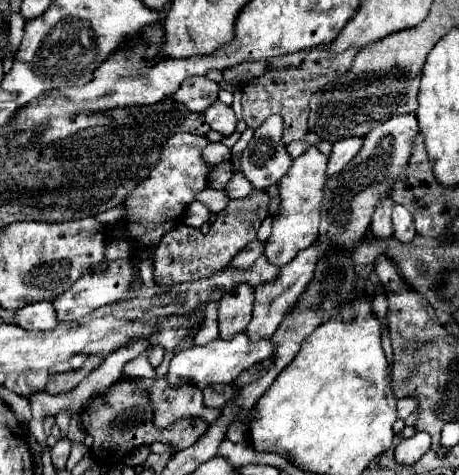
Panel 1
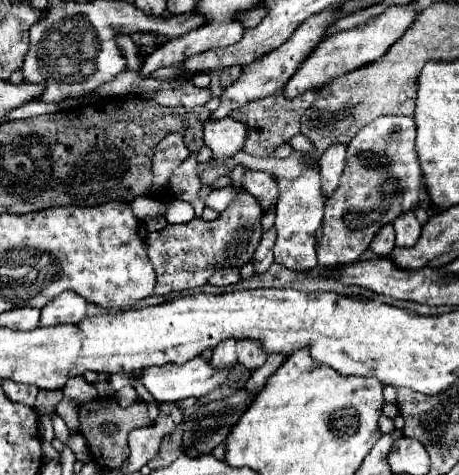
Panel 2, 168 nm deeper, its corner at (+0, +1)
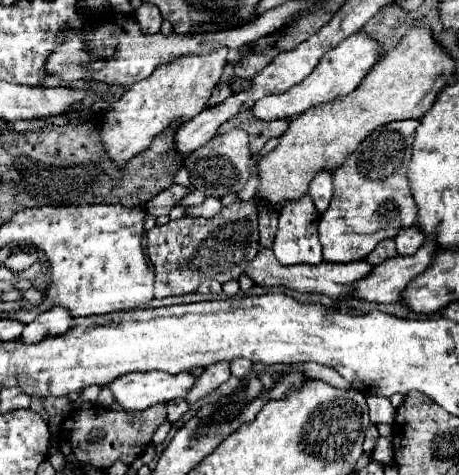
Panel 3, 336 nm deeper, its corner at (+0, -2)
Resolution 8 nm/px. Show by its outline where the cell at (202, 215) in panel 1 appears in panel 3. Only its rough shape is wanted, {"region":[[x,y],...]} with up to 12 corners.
{"region":[[209,196],[201,206],[189,208],[189,216],[211,218],[221,212],[221,198]]}

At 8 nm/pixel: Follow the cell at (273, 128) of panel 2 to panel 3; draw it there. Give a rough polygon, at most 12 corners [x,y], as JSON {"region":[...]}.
{"region":[[251,110],[223,122],[219,132],[243,128],[251,154],[257,156],[271,138],[289,128],[289,118],[259,120]]}

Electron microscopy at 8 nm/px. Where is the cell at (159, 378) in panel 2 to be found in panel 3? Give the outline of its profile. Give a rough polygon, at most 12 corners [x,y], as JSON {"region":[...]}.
{"region":[[133,372],[109,388],[125,410],[185,398],[191,372]]}

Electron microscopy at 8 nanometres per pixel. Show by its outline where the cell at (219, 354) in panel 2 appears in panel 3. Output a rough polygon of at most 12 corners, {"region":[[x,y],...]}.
{"region":[[229,362],[211,364],[197,378],[187,402],[197,402],[231,376]]}

